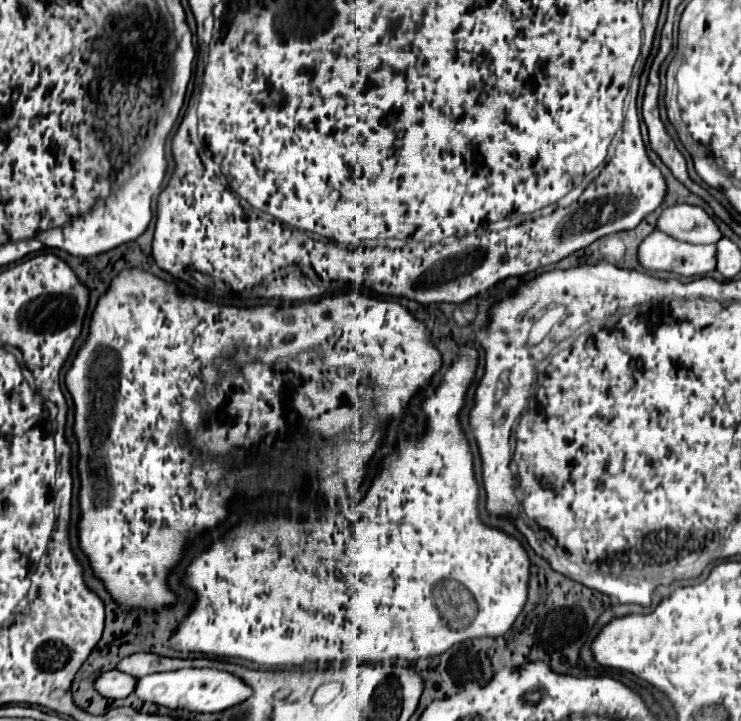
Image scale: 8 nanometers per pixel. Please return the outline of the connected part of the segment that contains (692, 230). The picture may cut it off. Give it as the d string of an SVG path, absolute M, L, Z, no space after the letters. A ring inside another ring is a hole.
M674 205L670 209L664 209L664 213L658 219L658 229L674 235L676 239L690 241L690 243L718 243L722 239L722 233L716 225L716 221L696 205Z

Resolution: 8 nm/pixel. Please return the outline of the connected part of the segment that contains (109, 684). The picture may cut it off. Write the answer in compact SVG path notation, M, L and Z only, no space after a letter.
M108 671L102 673L96 679L96 691L108 699L126 699L128 695L132 695L136 691L136 681L134 677L122 673L122 671Z

